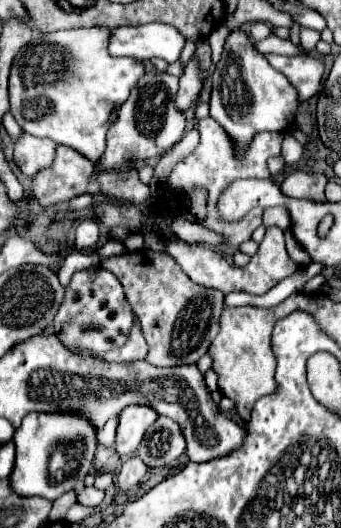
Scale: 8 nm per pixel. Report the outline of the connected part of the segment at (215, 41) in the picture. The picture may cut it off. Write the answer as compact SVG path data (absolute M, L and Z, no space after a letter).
M217 27L211 35L209 35L209 45L211 45L211 63L217 65L221 59L221 51L225 45L225 37L227 37L229 29L227 27Z

